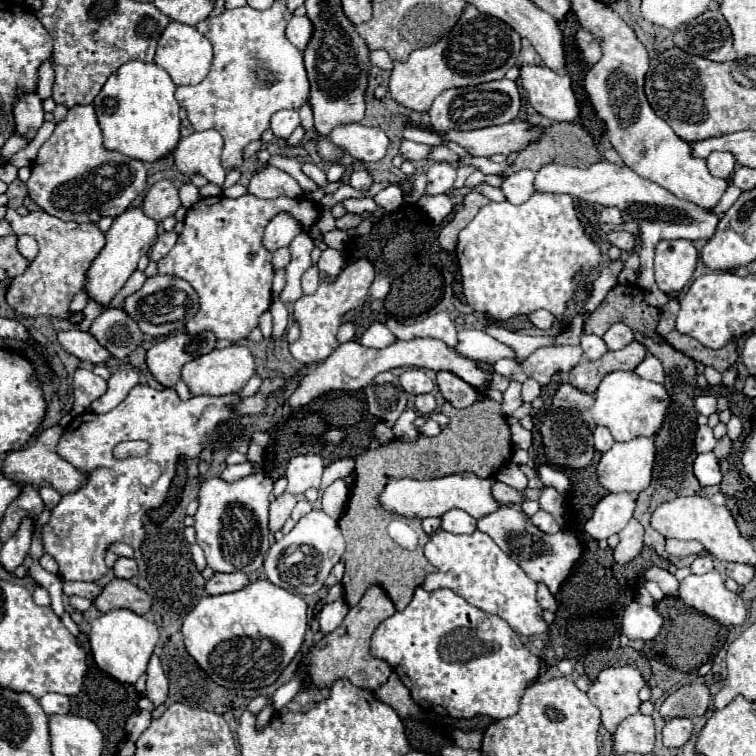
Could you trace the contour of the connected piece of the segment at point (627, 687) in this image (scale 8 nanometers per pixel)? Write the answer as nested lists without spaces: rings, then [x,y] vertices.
[[[631,666],[605,668],[589,686],[589,700],[601,710],[601,722],[609,734],[615,734],[621,720],[639,712],[639,690],[647,686],[645,678]]]

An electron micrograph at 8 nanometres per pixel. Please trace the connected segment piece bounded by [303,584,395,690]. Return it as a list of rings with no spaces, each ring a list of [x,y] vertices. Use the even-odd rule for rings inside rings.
[[[379,584],[369,586],[361,602],[349,610],[343,624],[331,634],[327,634],[321,642],[317,642],[307,656],[303,656],[303,668],[309,674],[311,684],[321,688],[331,686],[339,678],[347,678],[351,684],[365,690],[377,690],[379,686],[383,686],[391,676],[391,666],[385,660],[377,660],[371,656],[369,640],[375,628],[391,614],[395,614],[395,604],[391,602],[385,588]]]

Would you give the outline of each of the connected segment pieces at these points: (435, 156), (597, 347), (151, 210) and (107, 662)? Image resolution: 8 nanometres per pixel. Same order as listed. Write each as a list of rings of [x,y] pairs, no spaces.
[[[433,146],[431,154],[427,156],[431,162],[447,162],[447,164],[457,164],[457,156],[447,148],[447,146]]]
[[[583,334],[579,346],[583,348],[583,356],[585,356],[587,360],[599,360],[599,358],[607,352],[607,346],[605,346],[605,342],[603,342],[599,336]]]
[[[161,180],[151,186],[141,208],[149,218],[153,218],[155,222],[161,222],[167,216],[173,216],[179,206],[181,206],[181,200],[179,200],[177,188],[169,180]]]
[[[117,608],[101,614],[91,622],[91,632],[89,632],[91,652],[97,666],[125,684],[135,684],[137,678],[145,672],[157,640],[159,640],[159,630],[155,622],[147,622],[143,616],[127,608]]]

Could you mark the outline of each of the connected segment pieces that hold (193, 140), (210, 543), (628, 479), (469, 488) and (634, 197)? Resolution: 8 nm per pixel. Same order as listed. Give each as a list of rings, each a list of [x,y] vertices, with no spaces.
[[[217,130],[193,132],[191,136],[179,140],[173,152],[175,166],[185,176],[201,174],[211,184],[223,188],[227,172],[221,166],[221,150],[223,138]]]
[[[257,472],[237,482],[227,482],[221,476],[205,478],[199,486],[199,510],[195,514],[197,544],[203,548],[207,564],[215,572],[243,572],[253,574],[263,566],[269,550],[269,528],[267,510],[273,480]]]
[[[633,438],[629,442],[615,442],[599,460],[597,476],[603,488],[609,492],[633,492],[639,494],[651,484],[655,464],[655,440],[653,438]]]
[[[473,472],[451,474],[433,480],[413,480],[413,478],[389,478],[383,492],[379,492],[379,506],[391,514],[405,518],[427,518],[441,516],[451,508],[465,510],[473,518],[487,516],[497,510],[497,502],[491,496],[493,478],[477,478]]]
[[[599,160],[589,168],[575,168],[575,166],[561,166],[561,164],[547,164],[537,172],[535,188],[539,192],[551,194],[569,194],[577,200],[585,200],[589,204],[601,206],[615,206],[623,214],[623,222],[637,222],[639,224],[639,256],[641,256],[641,274],[637,278],[637,286],[645,292],[645,300],[651,306],[661,308],[669,298],[661,292],[653,278],[653,256],[655,248],[661,240],[671,238],[685,238],[685,240],[711,240],[717,228],[717,214],[713,210],[705,210],[693,202],[679,200],[669,190],[637,176],[627,166],[617,166],[607,160]]]

